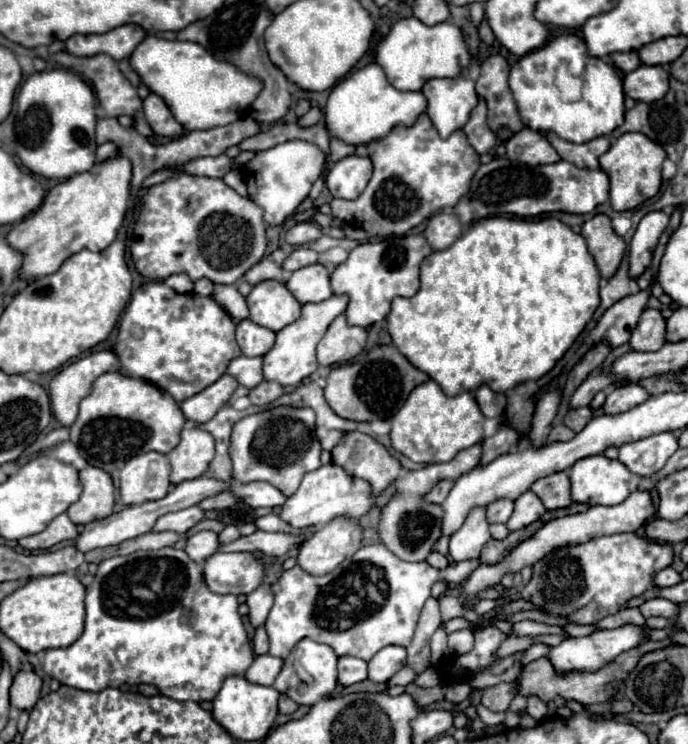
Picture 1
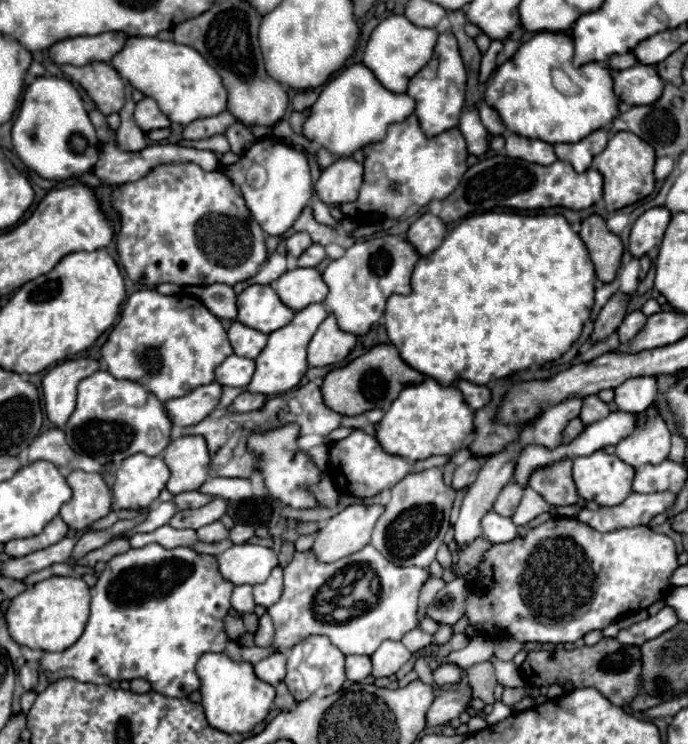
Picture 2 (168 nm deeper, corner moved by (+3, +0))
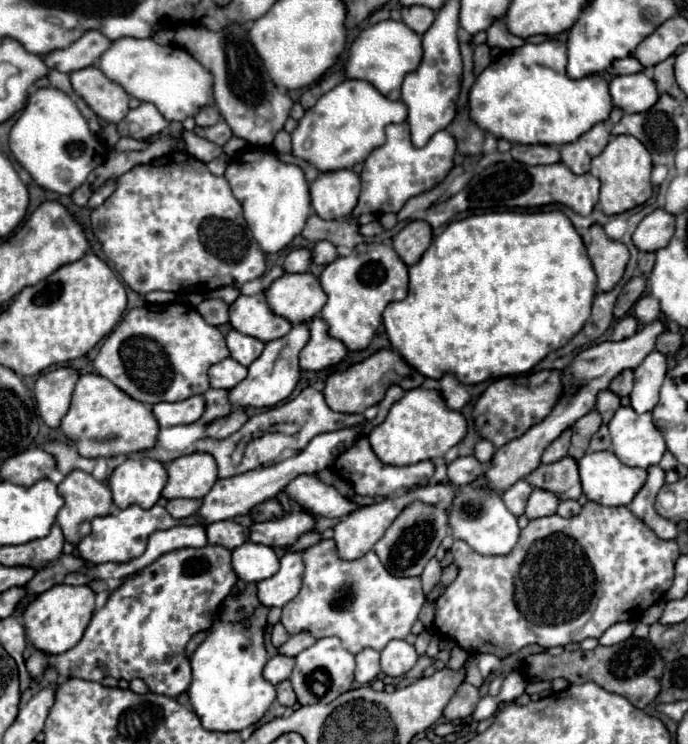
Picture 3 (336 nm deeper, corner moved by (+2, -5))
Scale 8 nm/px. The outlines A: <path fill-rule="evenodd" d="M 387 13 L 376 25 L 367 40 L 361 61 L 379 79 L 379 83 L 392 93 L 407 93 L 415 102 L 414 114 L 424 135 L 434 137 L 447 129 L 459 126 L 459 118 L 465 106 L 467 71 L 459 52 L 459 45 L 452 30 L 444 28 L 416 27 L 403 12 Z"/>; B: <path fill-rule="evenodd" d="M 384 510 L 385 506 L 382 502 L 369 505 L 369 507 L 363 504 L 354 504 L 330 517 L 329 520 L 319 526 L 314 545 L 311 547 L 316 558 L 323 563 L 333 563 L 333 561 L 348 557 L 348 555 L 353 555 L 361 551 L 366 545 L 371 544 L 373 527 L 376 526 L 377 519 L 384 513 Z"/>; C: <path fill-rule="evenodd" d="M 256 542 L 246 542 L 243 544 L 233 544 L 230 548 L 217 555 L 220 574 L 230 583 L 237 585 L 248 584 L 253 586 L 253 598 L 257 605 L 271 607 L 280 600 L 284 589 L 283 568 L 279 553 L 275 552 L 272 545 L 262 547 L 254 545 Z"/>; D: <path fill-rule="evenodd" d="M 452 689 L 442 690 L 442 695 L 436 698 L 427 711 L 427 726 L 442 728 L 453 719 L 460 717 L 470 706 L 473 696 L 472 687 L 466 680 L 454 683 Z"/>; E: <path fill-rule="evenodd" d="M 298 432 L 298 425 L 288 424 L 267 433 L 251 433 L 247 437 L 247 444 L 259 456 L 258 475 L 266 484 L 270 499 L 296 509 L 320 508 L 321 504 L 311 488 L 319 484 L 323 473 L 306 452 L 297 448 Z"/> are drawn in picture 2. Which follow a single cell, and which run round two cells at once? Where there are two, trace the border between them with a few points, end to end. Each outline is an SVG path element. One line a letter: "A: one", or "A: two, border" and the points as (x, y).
A: two, border (440, 29), (431, 57), (407, 82), (406, 92)
B: one
C: two, border (280, 563), (262, 582), (252, 585)
D: one
E: one

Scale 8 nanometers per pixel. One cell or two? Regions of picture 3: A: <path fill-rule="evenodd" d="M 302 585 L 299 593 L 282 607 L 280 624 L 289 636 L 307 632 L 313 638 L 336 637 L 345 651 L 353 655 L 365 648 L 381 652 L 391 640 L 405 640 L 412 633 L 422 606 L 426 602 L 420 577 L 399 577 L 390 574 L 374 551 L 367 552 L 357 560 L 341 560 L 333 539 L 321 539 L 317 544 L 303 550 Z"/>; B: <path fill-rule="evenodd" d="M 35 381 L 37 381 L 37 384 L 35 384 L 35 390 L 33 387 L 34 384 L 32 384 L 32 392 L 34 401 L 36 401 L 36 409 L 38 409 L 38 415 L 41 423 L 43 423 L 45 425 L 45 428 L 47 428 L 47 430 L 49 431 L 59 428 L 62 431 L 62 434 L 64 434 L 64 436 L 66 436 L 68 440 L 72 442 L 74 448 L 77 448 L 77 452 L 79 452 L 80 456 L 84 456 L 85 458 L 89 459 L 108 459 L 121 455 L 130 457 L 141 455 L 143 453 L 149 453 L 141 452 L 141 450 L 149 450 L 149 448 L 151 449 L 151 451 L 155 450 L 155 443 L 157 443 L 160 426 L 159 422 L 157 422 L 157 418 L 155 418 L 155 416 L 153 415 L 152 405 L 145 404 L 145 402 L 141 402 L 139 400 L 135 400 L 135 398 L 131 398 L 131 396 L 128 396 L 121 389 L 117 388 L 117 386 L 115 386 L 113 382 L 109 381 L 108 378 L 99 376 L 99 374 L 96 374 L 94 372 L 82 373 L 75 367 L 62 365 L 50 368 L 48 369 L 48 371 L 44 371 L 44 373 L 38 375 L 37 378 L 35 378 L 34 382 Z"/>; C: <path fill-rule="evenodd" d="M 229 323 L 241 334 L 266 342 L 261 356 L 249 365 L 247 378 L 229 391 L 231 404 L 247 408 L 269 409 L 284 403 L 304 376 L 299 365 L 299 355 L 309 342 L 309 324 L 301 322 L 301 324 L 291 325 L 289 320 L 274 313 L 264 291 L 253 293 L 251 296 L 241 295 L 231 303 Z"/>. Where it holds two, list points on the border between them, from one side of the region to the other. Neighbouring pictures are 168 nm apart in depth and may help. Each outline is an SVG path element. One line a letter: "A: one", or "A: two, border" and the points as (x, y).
A: one
B: two, border (81, 372), (74, 385), (68, 410), (60, 420), (60, 428)
C: two, border (292, 325), (285, 335), (271, 339), (266, 343)

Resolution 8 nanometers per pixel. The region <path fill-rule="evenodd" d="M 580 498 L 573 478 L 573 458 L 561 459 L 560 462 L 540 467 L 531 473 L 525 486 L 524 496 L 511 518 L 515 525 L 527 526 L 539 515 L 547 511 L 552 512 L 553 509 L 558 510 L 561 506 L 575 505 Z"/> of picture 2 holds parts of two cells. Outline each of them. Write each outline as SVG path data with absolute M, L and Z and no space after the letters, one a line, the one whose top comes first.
M573 458L536 469L528 478L527 486L542 495L554 510L575 505L581 498L573 478Z
M525 486L524 496L522 496L522 500L511 518L515 525L527 526L532 520L535 520L539 515L543 515L547 511L552 512L552 506L534 489Z

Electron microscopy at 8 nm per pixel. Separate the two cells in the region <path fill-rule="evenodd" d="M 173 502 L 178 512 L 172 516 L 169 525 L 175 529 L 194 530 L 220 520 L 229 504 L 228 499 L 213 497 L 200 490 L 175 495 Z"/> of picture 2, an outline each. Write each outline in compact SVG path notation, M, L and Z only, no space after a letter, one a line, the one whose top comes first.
M200 490L187 491L175 495L173 498L174 505L178 511L184 511L188 509L198 509L208 502L212 502L213 496L202 493Z
M213 497L212 502L208 502L207 505L198 509L176 512L170 519L169 525L175 527L175 529L200 529L204 525L220 520L226 514L228 504L228 499Z

